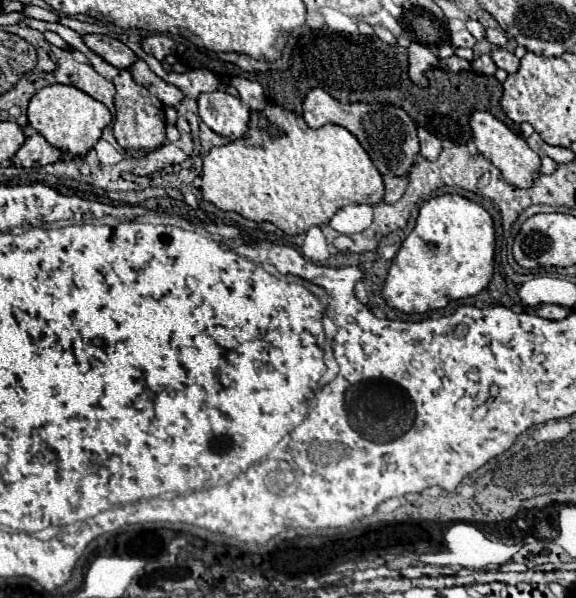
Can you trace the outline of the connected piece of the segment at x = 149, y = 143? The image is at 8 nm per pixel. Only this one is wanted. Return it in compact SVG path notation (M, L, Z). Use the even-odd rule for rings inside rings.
M23 19L21 23L25 23L27 27L33 27L33 29L37 29L37 31L47 31L47 29L51 29L51 31L55 31L55 33L59 33L73 49L77 49L77 51L81 51L85 57L87 57L87 61L91 63L91 67L99 73L99 75L103 75L107 81L111 81L113 85L115 85L115 89L117 89L117 95L115 95L115 107L117 107L117 117L115 117L115 125L113 125L113 135L115 135L115 139L117 139L117 143L129 153L129 151L153 151L153 149L159 149L163 143L165 143L165 107L163 107L163 103L157 99L157 97L153 97L143 85L137 85L135 83L135 79L133 79L133 75L129 73L129 71L117 71L115 67L109 67L109 63L105 63L99 55L95 55L95 53L91 53L87 47L85 47L85 43L81 43L81 35L79 33L75 33L73 29L69 29L69 27L63 27L61 23L45 23L45 21L37 21L37 19Z

